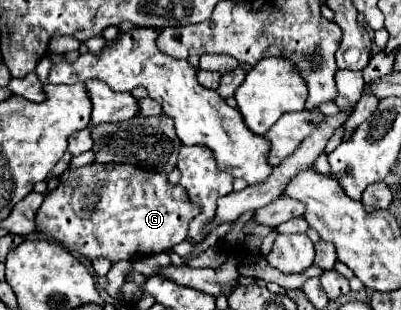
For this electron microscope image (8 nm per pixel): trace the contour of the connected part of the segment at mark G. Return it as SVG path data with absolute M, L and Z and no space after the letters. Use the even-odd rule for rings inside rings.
M86 164L80 168L68 168L60 176L60 184L46 192L40 210L36 212L36 232L56 240L66 250L76 252L88 260L108 258L110 262L136 260L142 256L158 254L188 238L190 220L200 212L198 204L186 196L180 184L170 184L162 172L148 172L132 164Z

